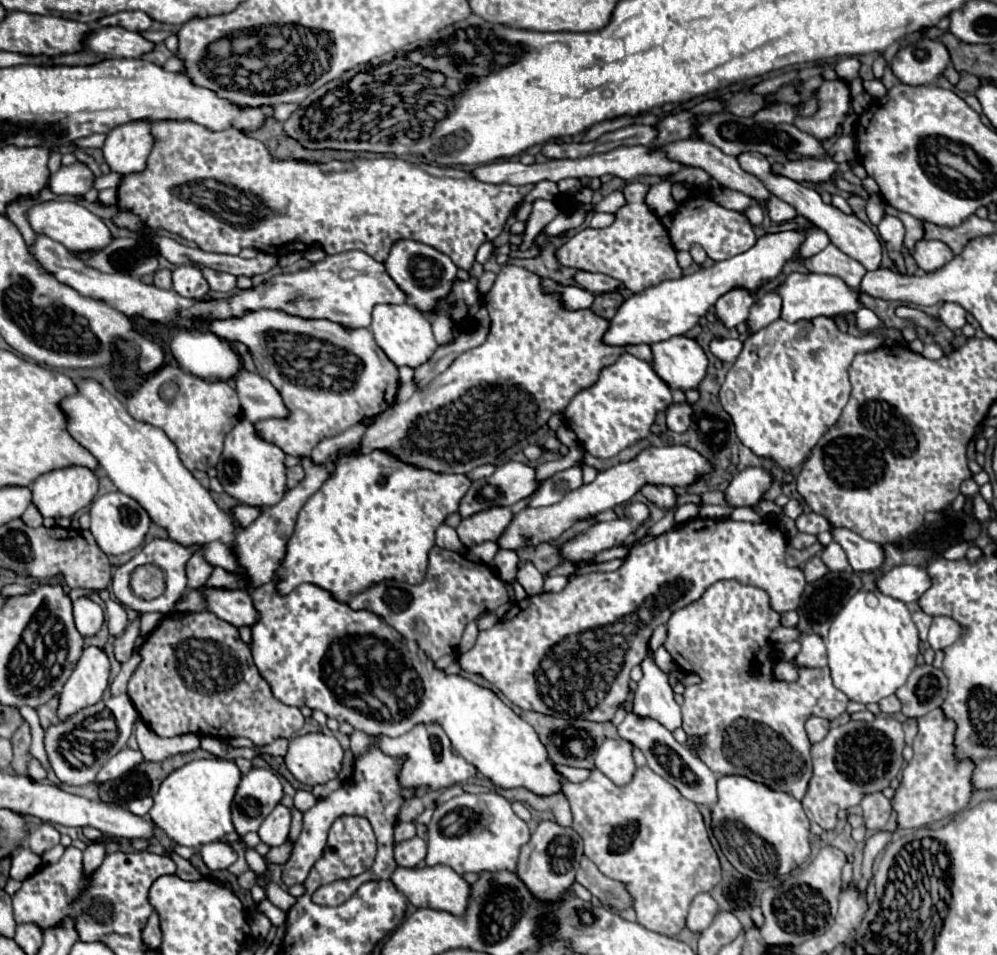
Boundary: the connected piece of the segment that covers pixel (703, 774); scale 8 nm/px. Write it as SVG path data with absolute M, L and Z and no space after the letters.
M629 712L625 716L625 720L617 726L617 732L623 740L629 740L633 746L637 746L645 754L647 766L655 774L665 778L669 784L673 784L687 800L691 800L695 804L705 804L705 806L711 806L713 802L717 802L717 774L713 774L701 762L699 756L689 754L689 750L685 746L681 746L673 738L673 734L665 726L661 726L657 720Z

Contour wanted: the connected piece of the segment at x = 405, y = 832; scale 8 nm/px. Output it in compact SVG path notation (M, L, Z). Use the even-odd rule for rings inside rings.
M397 822L395 826L395 842L407 840L415 836L415 824L413 822Z

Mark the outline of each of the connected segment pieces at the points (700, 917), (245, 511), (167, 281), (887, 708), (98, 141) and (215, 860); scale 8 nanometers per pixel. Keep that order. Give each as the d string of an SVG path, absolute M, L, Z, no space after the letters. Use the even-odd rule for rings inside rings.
M709 892L697 894L691 902L691 908L689 908L687 928L691 932L705 930L705 926L709 926L709 922L713 922L713 914L717 914L717 910L719 910L719 906Z
M237 506L235 508L237 526L249 526L249 522L253 522L257 516L259 516L259 508L253 508L253 506Z
M167 268L157 270L157 272L153 274L153 284L155 284L157 288L171 290L171 288L173 288L173 286L171 286L171 270L167 270Z
M887 696L879 702L879 708L883 714L897 714L901 710L901 702L895 696Z
M93 134L93 136L87 136L87 138L77 140L75 144L77 146L83 146L83 148L101 148L103 142L105 142L105 134Z
M223 842L203 844L199 848L199 852L201 852L203 862L207 864L209 870L225 870L237 860L237 854L233 852L233 848L229 844L223 844Z

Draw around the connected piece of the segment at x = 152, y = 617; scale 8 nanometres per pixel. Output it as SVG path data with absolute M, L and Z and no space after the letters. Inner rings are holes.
M145 614L143 618L141 618L141 628L139 628L139 634L141 636L145 636L145 634L149 634L157 624L159 624L159 620L161 620L161 616L159 614Z

